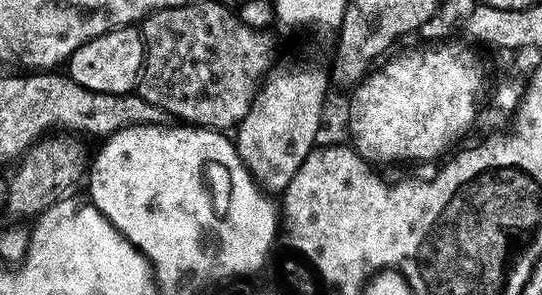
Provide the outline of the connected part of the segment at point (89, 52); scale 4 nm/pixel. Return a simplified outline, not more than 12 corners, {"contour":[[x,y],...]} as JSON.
{"contour":[[138,27],[85,42],[65,68],[85,90],[126,96],[144,63]]}

